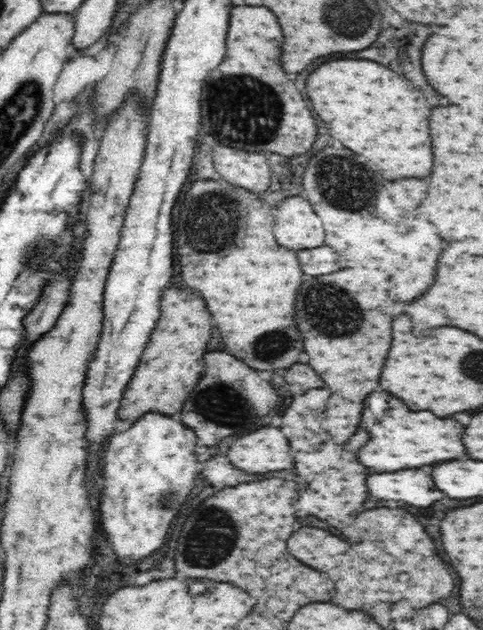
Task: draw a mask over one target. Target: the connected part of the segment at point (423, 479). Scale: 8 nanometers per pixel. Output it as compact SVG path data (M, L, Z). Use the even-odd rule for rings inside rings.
M420 468L374 474L374 478L370 478L370 496L378 500L408 502L412 506L432 506L444 498L444 494L434 486L430 474Z

